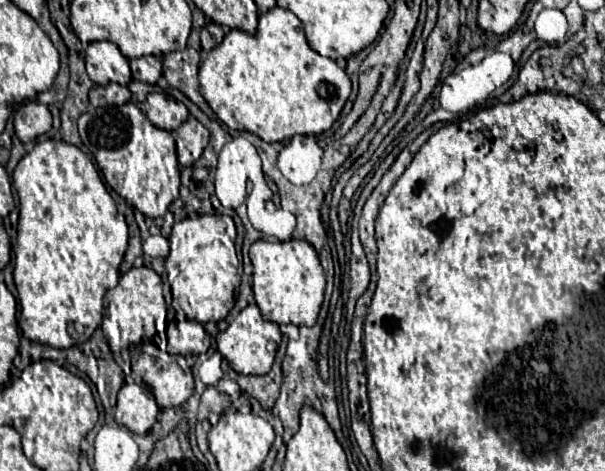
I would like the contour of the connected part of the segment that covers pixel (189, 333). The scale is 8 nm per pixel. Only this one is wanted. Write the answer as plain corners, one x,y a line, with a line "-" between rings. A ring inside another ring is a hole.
173,299
175,318
167,324
167,352
170,355
186,353
198,355
206,353
210,347
210,337
204,325
186,318
178,301

